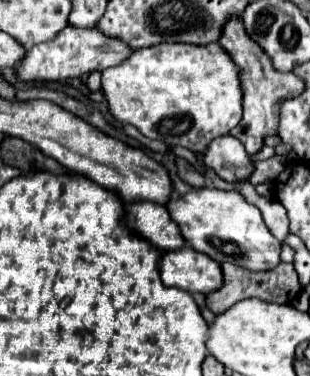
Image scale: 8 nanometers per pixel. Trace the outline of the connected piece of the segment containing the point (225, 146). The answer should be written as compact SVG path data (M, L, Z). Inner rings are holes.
M232 135L216 137L206 147L204 165L214 169L214 173L228 183L240 183L252 171L252 161L250 161L246 149Z

